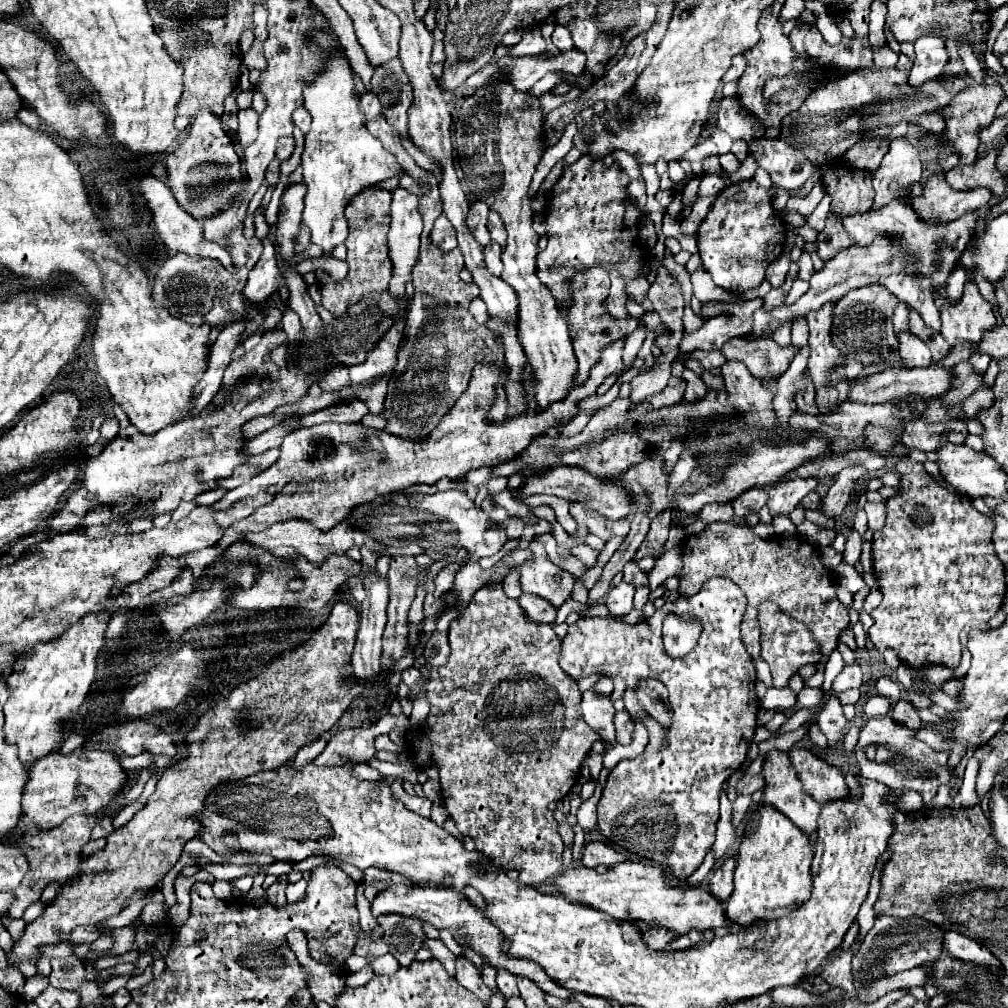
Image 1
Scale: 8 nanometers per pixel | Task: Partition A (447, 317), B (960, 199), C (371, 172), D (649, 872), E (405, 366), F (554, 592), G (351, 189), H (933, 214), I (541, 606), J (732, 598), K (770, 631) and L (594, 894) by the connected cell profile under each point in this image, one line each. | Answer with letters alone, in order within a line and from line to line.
A E
B H
C G
D L
F
I
J
K

